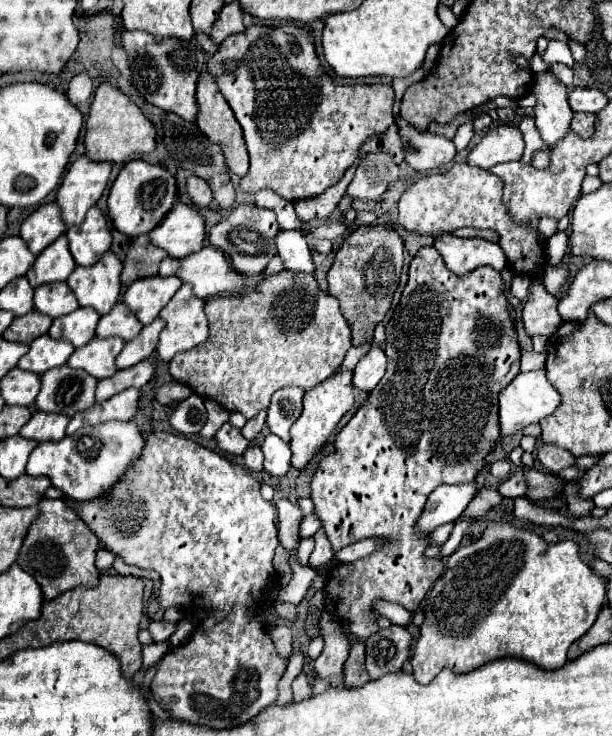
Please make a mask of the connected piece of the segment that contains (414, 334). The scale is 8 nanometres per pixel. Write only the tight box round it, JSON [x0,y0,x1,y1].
[310,246,522,640]

